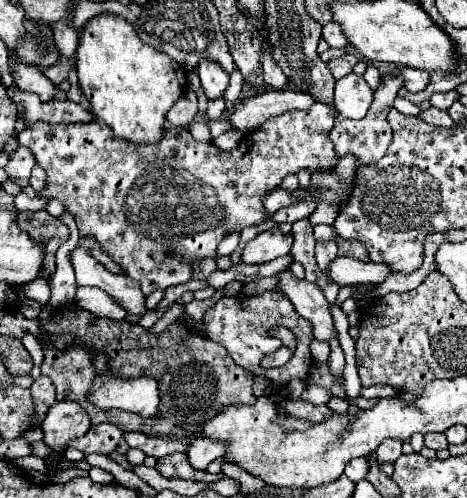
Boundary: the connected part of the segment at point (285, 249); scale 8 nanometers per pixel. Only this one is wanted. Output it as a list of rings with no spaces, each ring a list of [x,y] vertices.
[[[277,227],[265,233],[259,233],[253,241],[249,241],[249,245],[245,245],[243,249],[243,263],[255,263],[255,261],[271,261],[277,257],[285,256],[291,251],[291,243],[293,237],[291,235],[283,235]]]

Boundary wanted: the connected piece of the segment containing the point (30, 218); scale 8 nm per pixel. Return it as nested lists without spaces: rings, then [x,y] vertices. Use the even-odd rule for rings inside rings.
[[[19,211],[17,225],[25,231],[33,243],[39,243],[45,249],[43,267],[40,276],[50,277],[56,270],[55,251],[61,243],[69,239],[69,229],[53,215],[43,211]]]

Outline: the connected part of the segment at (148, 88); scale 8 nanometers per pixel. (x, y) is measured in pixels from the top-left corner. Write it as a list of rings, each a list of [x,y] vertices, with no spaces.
[[[117,15],[93,17],[81,31],[75,53],[79,87],[91,103],[97,119],[103,119],[117,137],[131,143],[159,143],[167,111],[187,87],[185,69],[169,55],[143,43],[135,29]]]

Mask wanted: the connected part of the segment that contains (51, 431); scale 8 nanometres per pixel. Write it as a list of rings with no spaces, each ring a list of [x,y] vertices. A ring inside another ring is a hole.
[[[57,401],[51,405],[51,411],[47,411],[41,429],[45,433],[45,443],[61,451],[65,443],[73,437],[81,437],[87,433],[91,427],[89,415],[79,407],[79,403],[67,403],[67,401]]]

